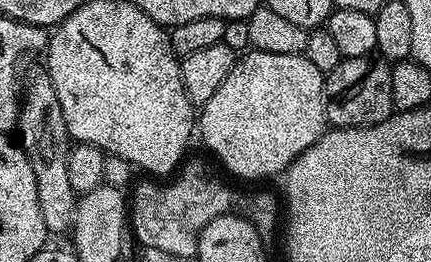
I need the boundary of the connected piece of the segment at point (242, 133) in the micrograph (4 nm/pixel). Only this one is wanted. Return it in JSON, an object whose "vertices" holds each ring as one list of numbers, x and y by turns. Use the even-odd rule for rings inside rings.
{"vertices":[[254,49,248,50,236,58,233,69,229,69,229,77,225,77,225,81,221,81,221,89,217,89,217,93,213,93,213,97,209,97,209,101,202,104,197,115,198,138,200,135,204,145,223,162,224,169,239,179,267,179,270,175,282,176,291,166,291,162,301,153,305,153,305,149,309,149,323,136,324,131,328,130,327,114,323,108,324,78,324,72,319,71,317,65,313,65,313,61,309,61,304,54,290,55,289,53,265,53]]}

